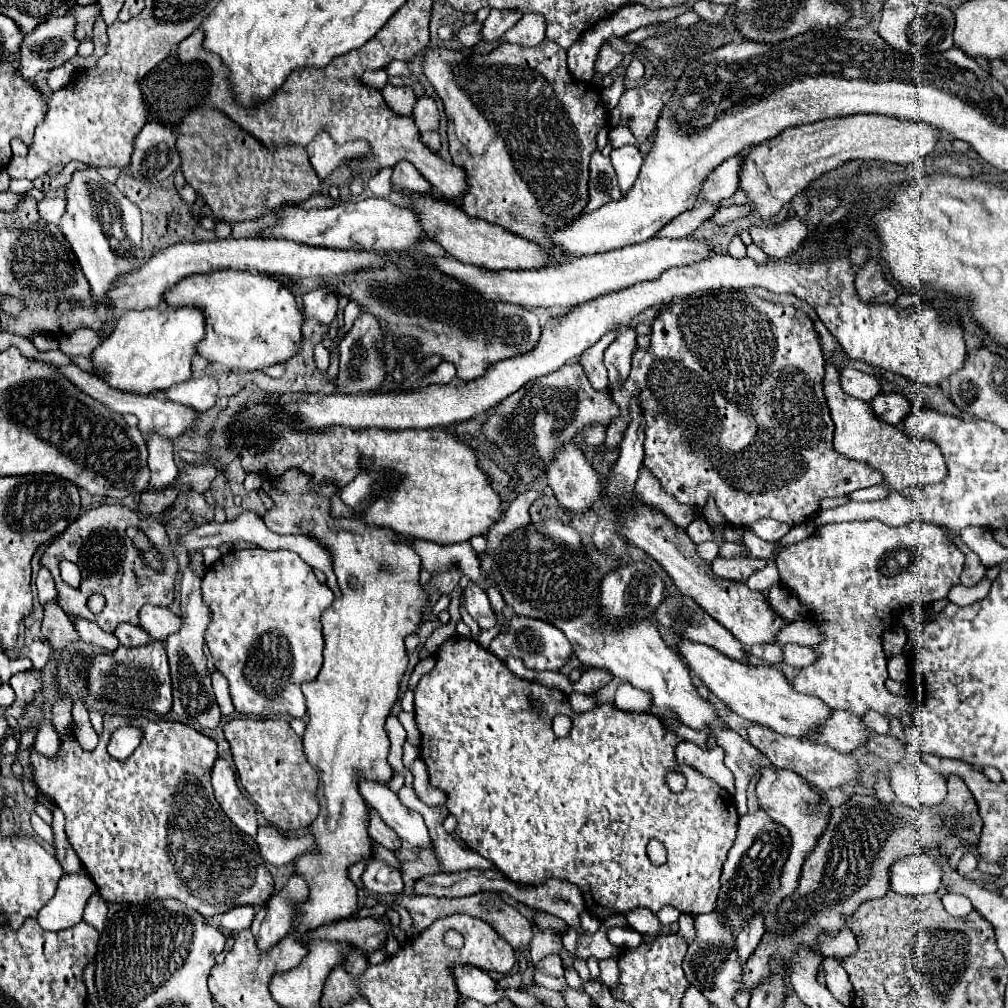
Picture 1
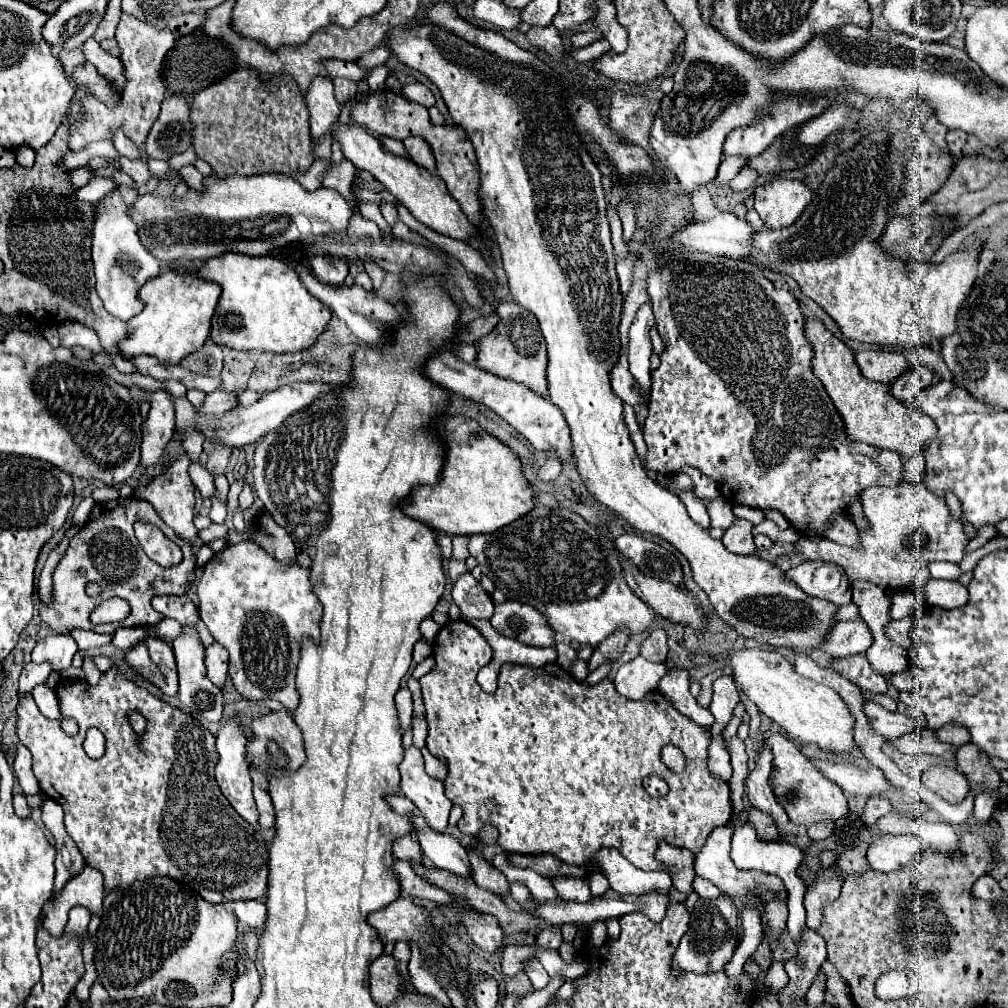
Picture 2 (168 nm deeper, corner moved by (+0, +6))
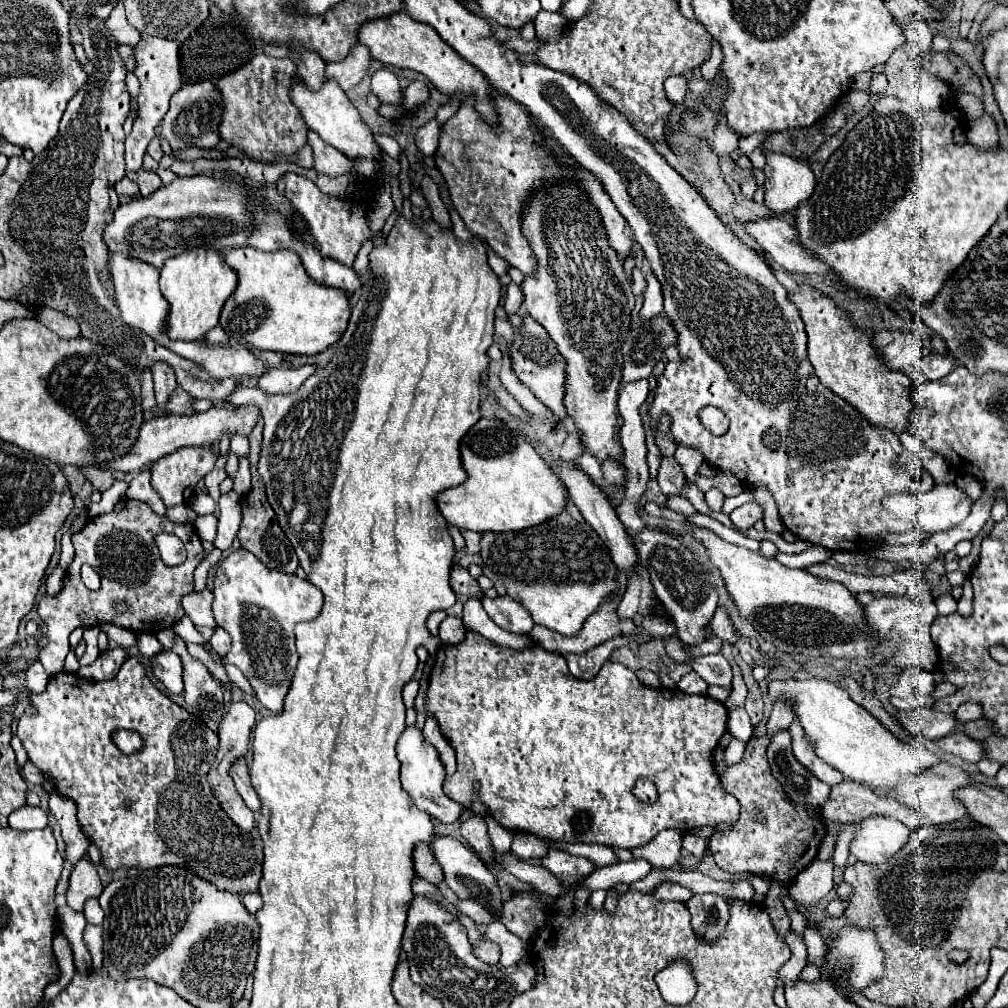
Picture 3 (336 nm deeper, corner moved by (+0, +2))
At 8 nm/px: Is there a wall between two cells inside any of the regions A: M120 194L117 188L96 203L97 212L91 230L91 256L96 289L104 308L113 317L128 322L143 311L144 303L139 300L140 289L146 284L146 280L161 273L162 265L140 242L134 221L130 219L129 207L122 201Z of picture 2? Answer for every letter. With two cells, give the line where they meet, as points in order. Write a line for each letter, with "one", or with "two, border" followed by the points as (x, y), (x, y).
A: one

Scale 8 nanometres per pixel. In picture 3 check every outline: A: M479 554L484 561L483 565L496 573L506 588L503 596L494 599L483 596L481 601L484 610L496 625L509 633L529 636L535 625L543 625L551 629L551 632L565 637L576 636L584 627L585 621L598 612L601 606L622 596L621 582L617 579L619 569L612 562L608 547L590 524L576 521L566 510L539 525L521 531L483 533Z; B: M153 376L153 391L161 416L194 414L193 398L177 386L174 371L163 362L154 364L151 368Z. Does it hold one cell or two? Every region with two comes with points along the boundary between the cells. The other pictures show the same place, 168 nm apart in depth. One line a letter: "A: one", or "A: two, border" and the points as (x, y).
A: two, border (506, 594), (517, 600), (529, 612), (535, 624)
B: two, border (177, 386), (165, 406), (165, 410), (168, 413)

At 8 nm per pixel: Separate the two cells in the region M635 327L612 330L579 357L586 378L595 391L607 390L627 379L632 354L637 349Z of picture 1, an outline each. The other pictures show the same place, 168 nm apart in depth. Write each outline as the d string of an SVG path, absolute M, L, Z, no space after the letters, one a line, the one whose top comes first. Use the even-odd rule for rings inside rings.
M633 326L619 328L616 337L604 351L603 364L607 369L609 388L622 383L630 374L632 354L637 349L634 329Z
M617 330L609 331L609 333L603 335L594 346L590 346L582 353L582 356L579 357L586 378L590 381L595 391L609 389L609 379L606 366L603 364L603 354L605 349L608 348L608 345L610 345L616 337L616 333Z

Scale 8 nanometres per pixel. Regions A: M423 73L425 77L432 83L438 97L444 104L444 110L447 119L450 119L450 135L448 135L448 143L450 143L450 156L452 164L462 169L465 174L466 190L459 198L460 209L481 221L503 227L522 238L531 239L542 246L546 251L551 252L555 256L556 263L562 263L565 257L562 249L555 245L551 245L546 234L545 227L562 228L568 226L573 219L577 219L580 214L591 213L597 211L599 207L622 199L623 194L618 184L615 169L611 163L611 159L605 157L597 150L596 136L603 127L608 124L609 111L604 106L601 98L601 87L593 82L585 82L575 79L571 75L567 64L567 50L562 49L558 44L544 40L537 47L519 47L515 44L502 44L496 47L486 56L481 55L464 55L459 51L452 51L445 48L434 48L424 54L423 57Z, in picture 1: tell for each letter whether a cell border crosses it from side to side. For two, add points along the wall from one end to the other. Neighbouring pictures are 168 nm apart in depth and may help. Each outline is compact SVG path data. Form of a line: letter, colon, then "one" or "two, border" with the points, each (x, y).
A: two, border (597, 150), (590, 156), (588, 163), (587, 200), (582, 209), (583, 213)

